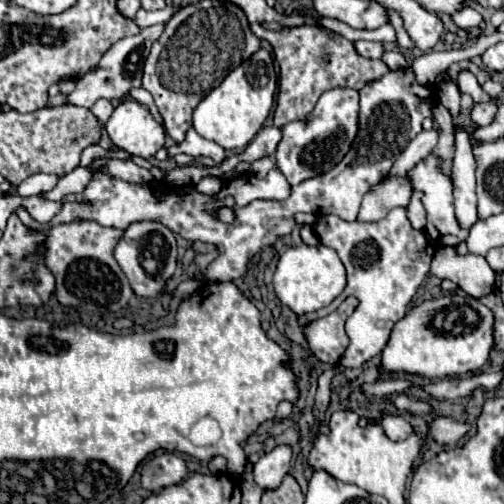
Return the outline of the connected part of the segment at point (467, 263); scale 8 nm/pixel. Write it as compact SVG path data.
M441 247L433 255L429 273L439 279L451 279L467 295L475 299L489 295L495 287L495 271L487 265L483 257L479 255L461 257L455 253L453 247Z

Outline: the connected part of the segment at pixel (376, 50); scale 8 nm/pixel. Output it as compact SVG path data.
M355 41L355 49L367 59L381 59L385 51L379 41Z

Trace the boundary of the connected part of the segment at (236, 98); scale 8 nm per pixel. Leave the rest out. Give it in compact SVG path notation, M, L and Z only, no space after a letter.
M259 49L251 59L233 69L219 87L215 87L209 95L205 95L205 99L201 99L201 103L193 111L193 129L201 137L221 145L225 151L243 149L263 127L273 107L275 89L277 75L273 69L273 59L265 49Z

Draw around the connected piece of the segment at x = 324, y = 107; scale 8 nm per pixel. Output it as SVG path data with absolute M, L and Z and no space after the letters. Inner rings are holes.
M331 89L319 97L313 113L307 115L305 121L293 121L281 129L283 139L277 145L275 159L277 169L285 175L289 185L317 177L343 159L357 133L357 113L359 93L355 89Z

